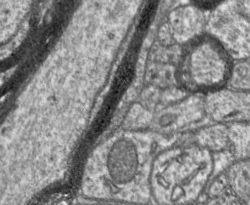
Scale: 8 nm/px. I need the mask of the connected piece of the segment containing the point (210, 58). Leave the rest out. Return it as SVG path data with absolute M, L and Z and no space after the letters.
M209 44L196 48L190 57L189 80L193 86L214 86L224 74L224 62Z

